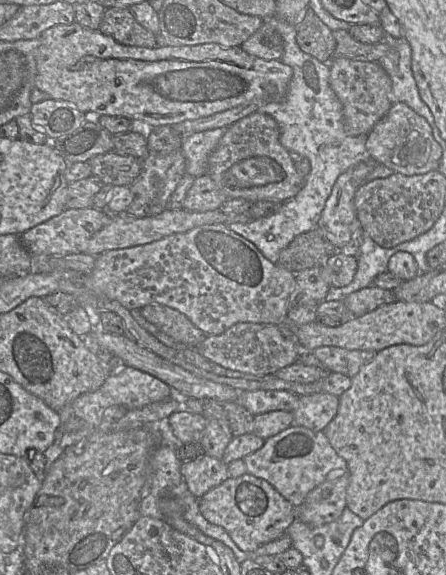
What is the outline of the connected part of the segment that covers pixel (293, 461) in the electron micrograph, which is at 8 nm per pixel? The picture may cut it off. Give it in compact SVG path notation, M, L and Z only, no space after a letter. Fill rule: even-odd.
M297 425L269 437L260 449L242 459L248 474L268 481L295 508L304 502L311 490L327 479L331 471L348 471L347 462L335 451L323 431Z

